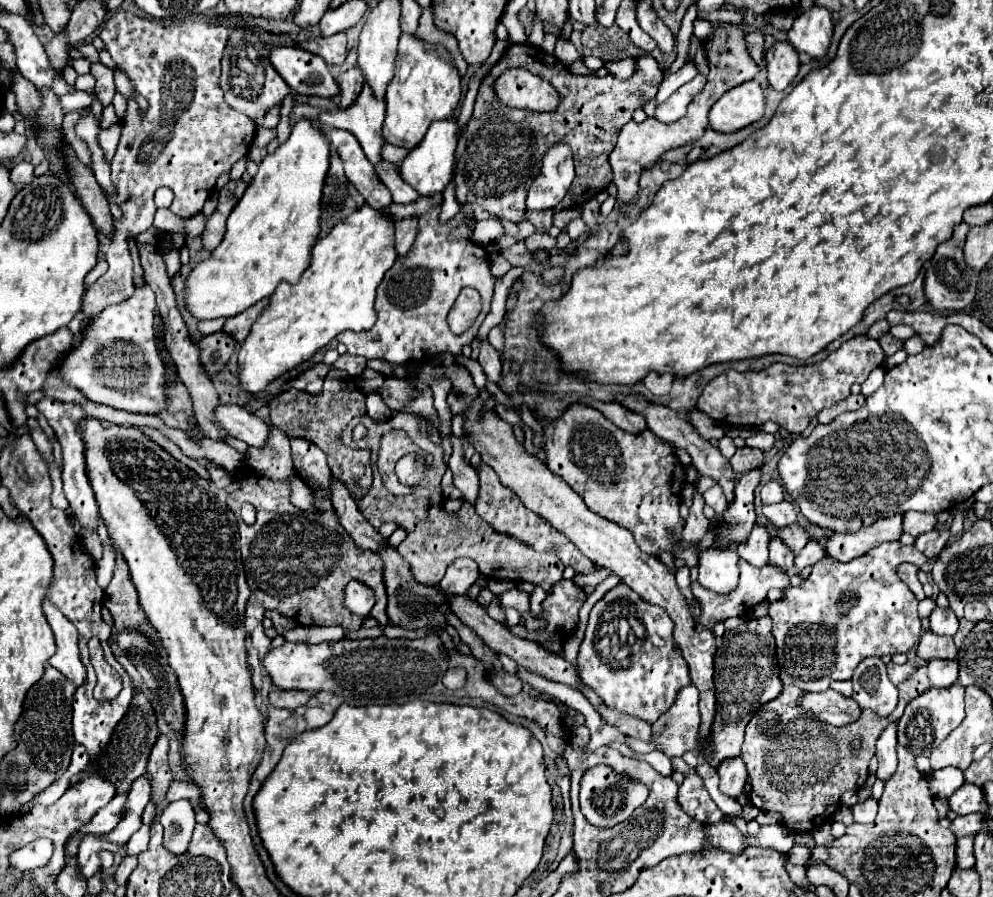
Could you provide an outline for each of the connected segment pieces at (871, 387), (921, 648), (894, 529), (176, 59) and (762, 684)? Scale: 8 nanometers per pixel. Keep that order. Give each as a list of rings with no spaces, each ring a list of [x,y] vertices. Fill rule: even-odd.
[[[880,366],[880,368],[872,370],[872,374],[868,376],[868,380],[862,384],[862,394],[868,398],[872,392],[876,392],[880,388],[882,380],[884,380],[884,368]]]
[[[924,632],[918,646],[916,646],[916,656],[922,662],[930,662],[930,660],[954,660],[958,654],[954,640],[952,638],[944,638],[932,632]]]
[[[896,514],[896,518],[882,518],[858,532],[830,532],[826,534],[826,554],[838,562],[854,560],[884,542],[898,540],[902,532],[900,522],[902,516]]]
[[[114,12],[100,30],[100,38],[106,44],[106,50],[112,54],[112,58],[118,62],[118,66],[130,76],[134,88],[138,94],[142,94],[148,100],[146,112],[140,116],[140,108],[134,100],[128,100],[128,112],[122,120],[122,138],[116,150],[116,156],[112,160],[112,184],[116,190],[116,202],[122,210],[122,218],[114,220],[114,234],[110,248],[106,252],[108,272],[96,280],[94,286],[90,286],[82,298],[84,314],[94,320],[106,306],[120,304],[128,300],[134,294],[134,282],[132,282],[132,256],[128,242],[134,240],[140,232],[146,232],[152,228],[156,204],[154,204],[154,192],[160,186],[168,186],[174,190],[174,198],[170,210],[181,217],[190,218],[198,214],[204,206],[204,202],[210,198],[210,194],[216,188],[216,180],[220,174],[228,172],[240,158],[248,154],[250,142],[256,136],[256,124],[236,110],[232,110],[224,102],[224,94],[220,90],[218,78],[220,78],[220,60],[222,52],[226,48],[230,30],[222,24],[210,24],[210,22],[184,22],[184,24],[168,24],[162,26],[156,20],[146,20],[140,16],[134,16],[130,12]]]
[[[770,616],[754,618],[742,622],[734,630],[726,630],[722,638],[722,646],[718,644],[718,652],[714,656],[714,684],[716,684],[716,716],[714,726],[708,740],[712,758],[706,762],[712,768],[718,768],[720,762],[728,758],[740,756],[740,746],[744,742],[744,728],[748,718],[768,700],[776,698],[782,690],[782,682],[778,678],[778,662],[776,662],[776,646],[772,636],[772,620]],[[758,634],[760,638],[754,638]]]

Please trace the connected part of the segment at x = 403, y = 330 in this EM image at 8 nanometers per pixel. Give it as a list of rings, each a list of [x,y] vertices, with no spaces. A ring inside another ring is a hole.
[[[440,206],[418,216],[418,234],[406,256],[398,256],[394,266],[384,274],[378,292],[376,292],[376,324],[370,330],[360,334],[344,332],[336,340],[348,348],[350,356],[362,356],[366,360],[386,360],[402,364],[408,360],[430,362],[442,352],[460,354],[464,344],[472,344],[478,334],[478,328],[486,314],[490,312],[490,300],[494,294],[496,278],[490,274],[490,262],[486,248],[466,240],[450,238],[450,232],[464,222],[466,214],[458,212],[448,224],[440,224]],[[462,288],[474,288],[482,296],[482,310],[472,326],[456,336],[450,332],[446,316],[456,302]]]

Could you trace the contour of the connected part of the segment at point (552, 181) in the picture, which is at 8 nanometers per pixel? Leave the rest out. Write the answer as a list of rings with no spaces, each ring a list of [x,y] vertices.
[[[566,144],[548,148],[542,156],[542,168],[534,184],[528,188],[528,208],[548,210],[554,208],[568,192],[574,180],[574,158]]]

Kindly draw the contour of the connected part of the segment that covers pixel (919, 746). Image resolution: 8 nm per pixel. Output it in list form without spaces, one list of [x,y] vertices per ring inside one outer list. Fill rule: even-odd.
[[[952,684],[950,688],[930,688],[928,692],[914,698],[904,716],[898,720],[898,744],[908,748],[914,756],[930,756],[930,752],[956,728],[962,724],[964,712],[964,686]]]

